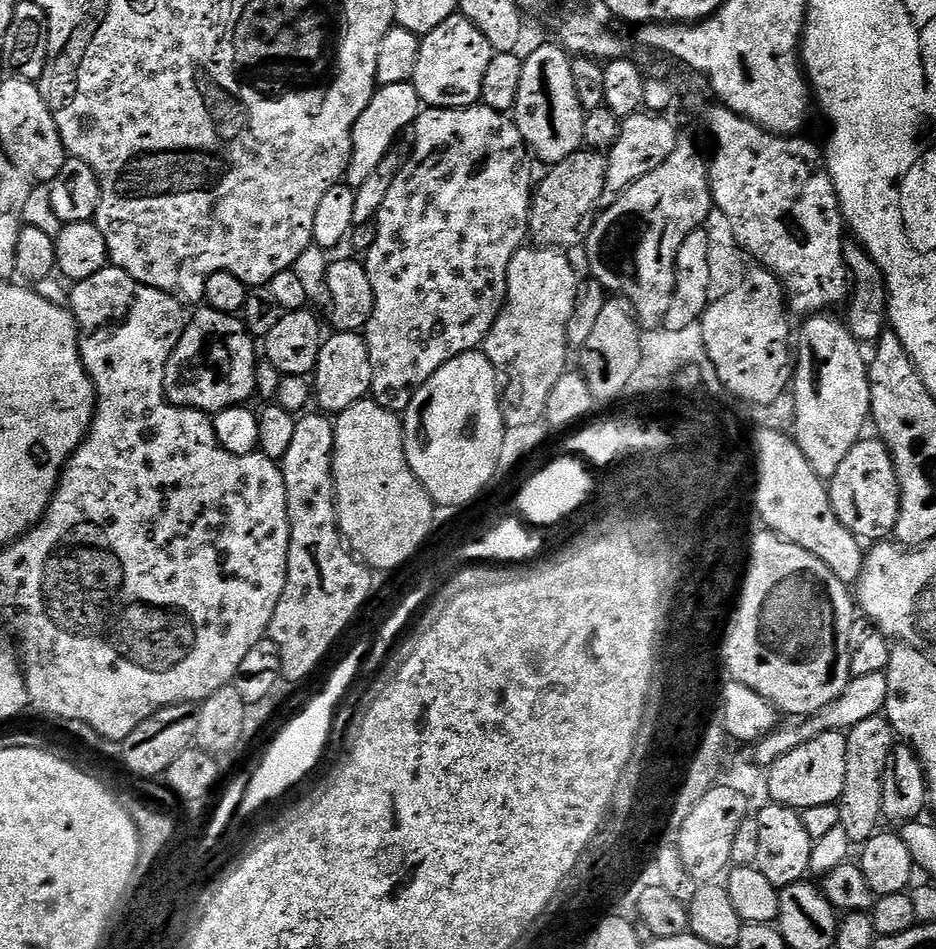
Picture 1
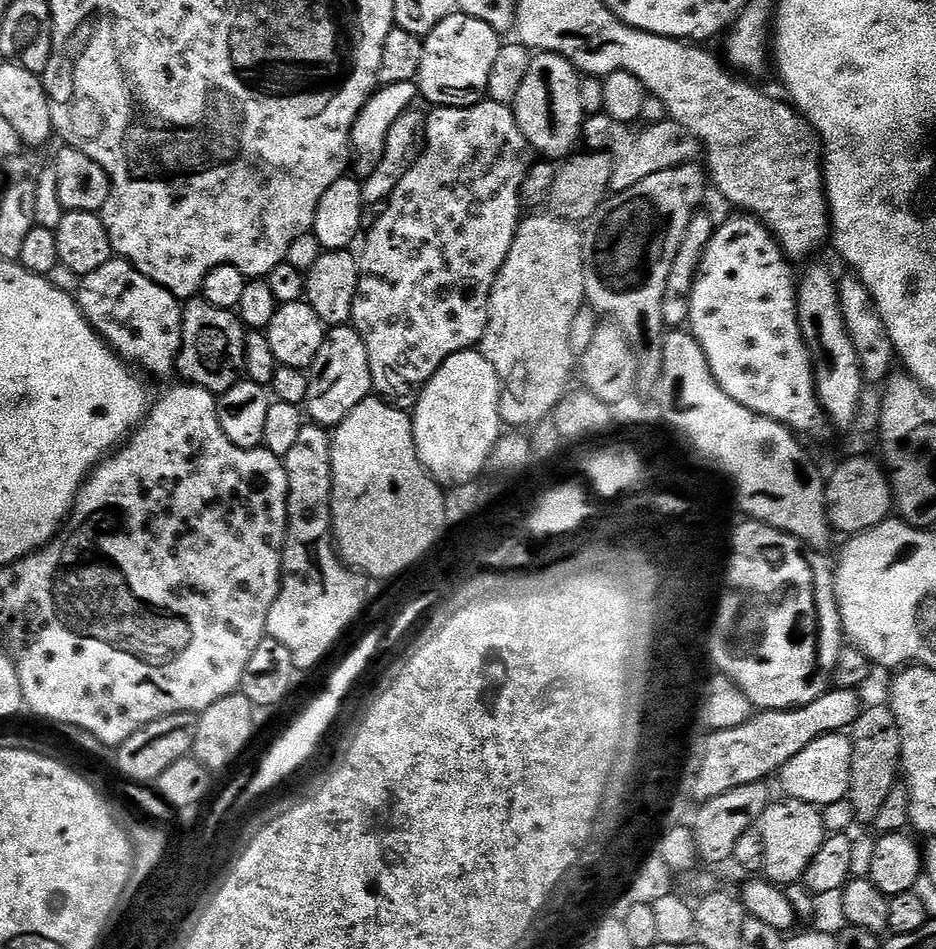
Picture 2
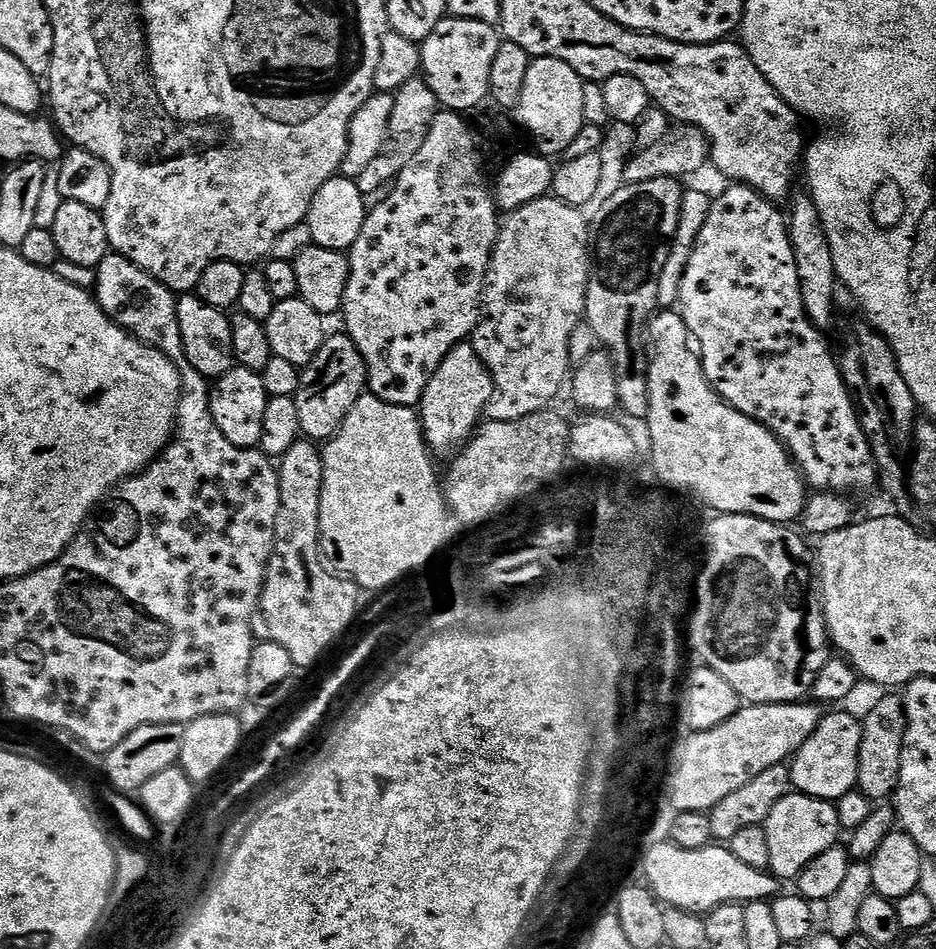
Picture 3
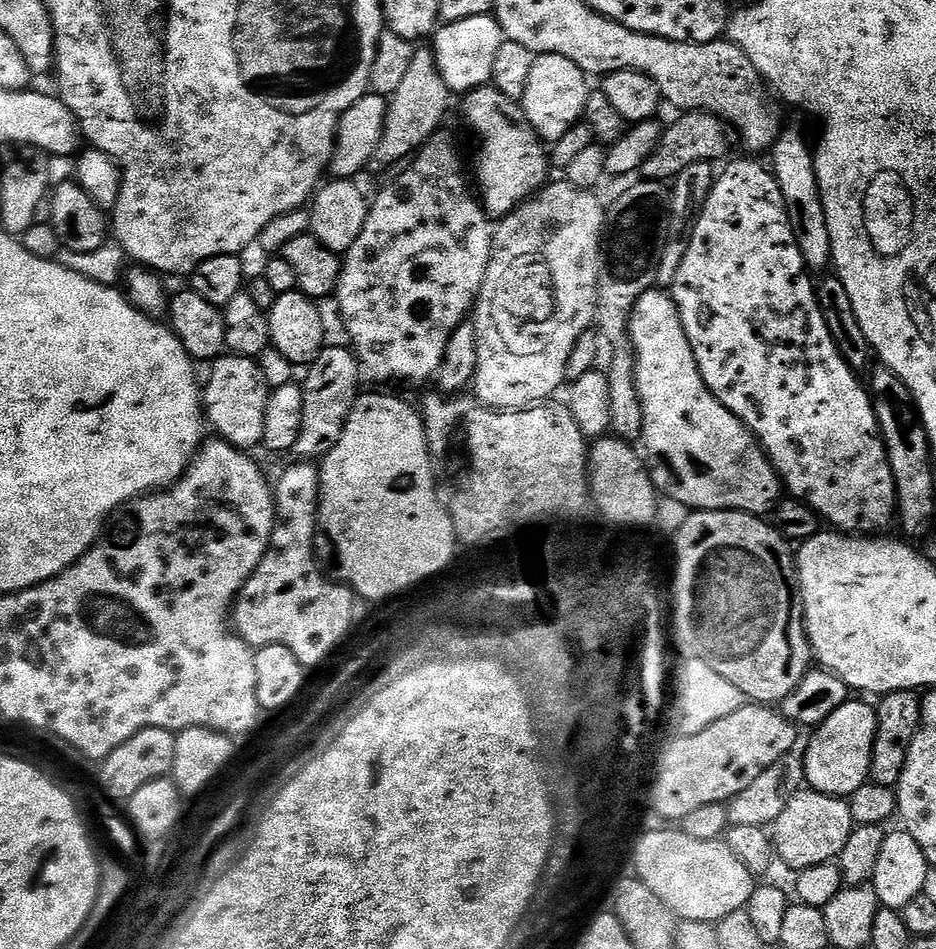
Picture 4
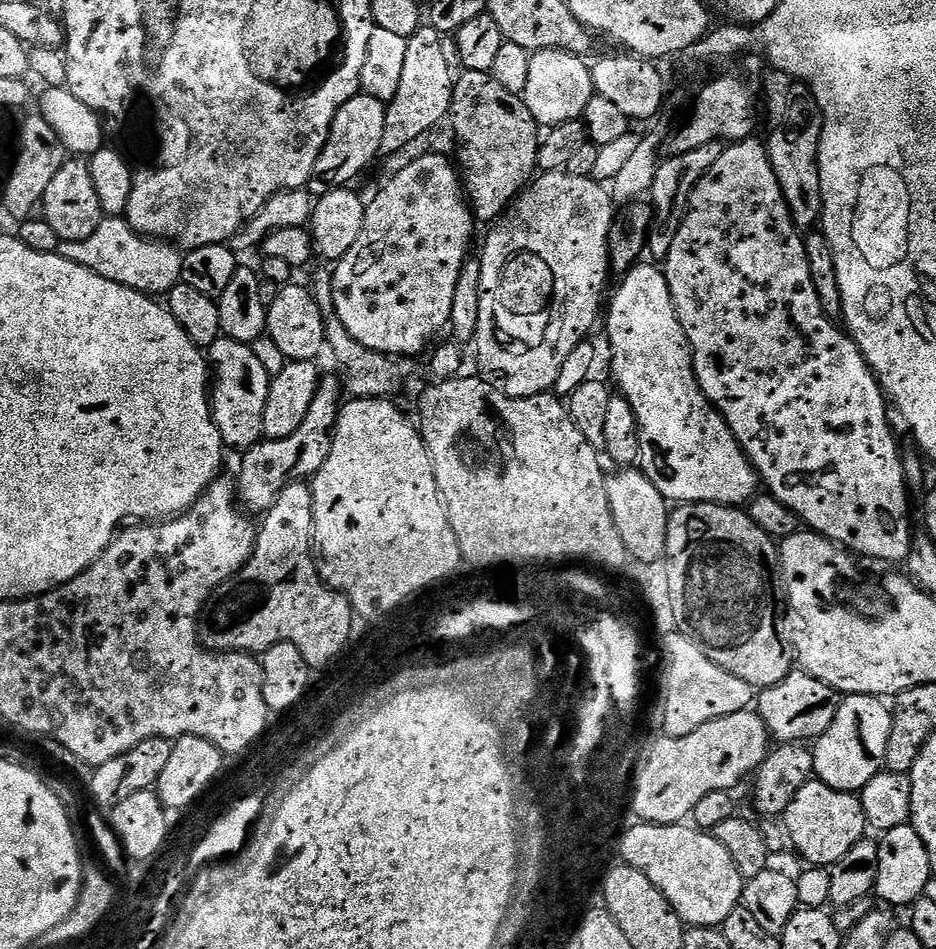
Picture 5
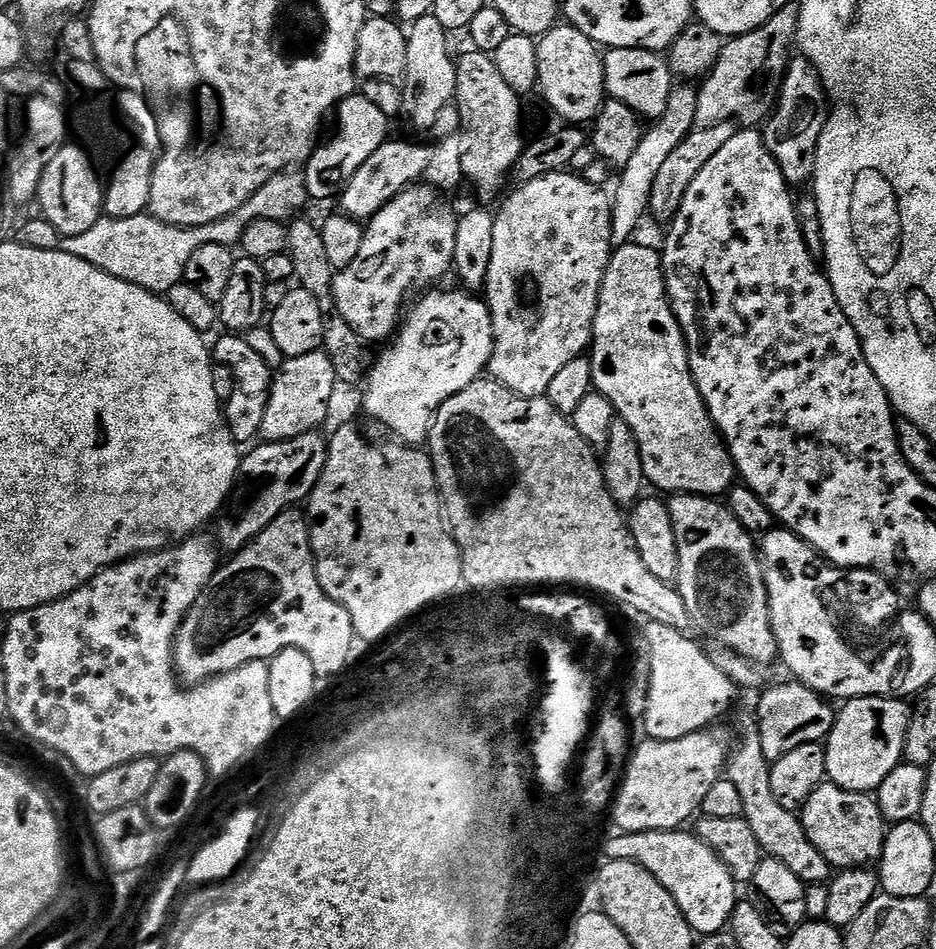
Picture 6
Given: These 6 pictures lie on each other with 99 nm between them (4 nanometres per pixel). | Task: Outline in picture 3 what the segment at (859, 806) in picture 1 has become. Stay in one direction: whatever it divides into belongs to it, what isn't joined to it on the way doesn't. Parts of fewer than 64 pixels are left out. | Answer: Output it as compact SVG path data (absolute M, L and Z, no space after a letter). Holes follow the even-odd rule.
M899 695L884 696L865 716L860 726L862 744L858 746L858 778L856 788L873 802L884 802L896 791L902 766L902 746L906 734L904 702Z

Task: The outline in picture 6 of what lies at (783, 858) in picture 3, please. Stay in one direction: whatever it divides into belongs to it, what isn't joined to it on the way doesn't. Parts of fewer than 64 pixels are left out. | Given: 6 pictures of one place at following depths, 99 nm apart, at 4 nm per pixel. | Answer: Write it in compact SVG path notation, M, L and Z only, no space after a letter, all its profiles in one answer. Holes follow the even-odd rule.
M825 782L813 789L799 809L798 815L802 826L806 830L806 838L810 838L810 842L814 842L814 850L818 850L818 854L822 854L822 858L826 858L826 862L832 865L833 869L867 868L879 861L884 849L886 822L882 818L879 806L876 804L875 795L842 790L834 783Z

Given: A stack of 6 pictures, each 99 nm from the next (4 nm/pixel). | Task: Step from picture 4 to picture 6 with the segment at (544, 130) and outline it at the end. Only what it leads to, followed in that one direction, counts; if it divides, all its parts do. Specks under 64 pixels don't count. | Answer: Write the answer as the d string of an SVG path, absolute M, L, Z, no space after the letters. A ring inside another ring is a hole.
M564 22L550 29L544 36L539 37L536 54L536 82L539 95L544 95L545 102L561 116L559 119L564 122L584 122L580 120L586 119L587 116L588 119L595 117L606 96L604 91L604 65L597 45L593 44L590 38L586 38L586 34L582 34L571 24Z

